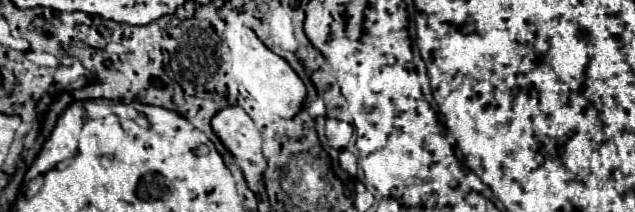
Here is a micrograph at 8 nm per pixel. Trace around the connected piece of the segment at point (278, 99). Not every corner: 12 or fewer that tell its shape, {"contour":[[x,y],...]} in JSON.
{"contour":[[247,27],[227,35],[235,79],[275,115],[301,111],[307,89]]}

